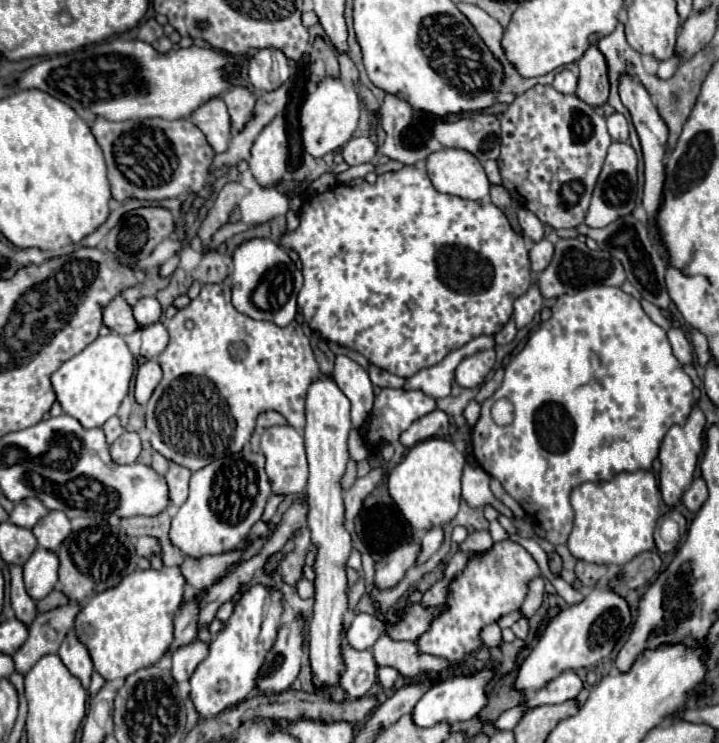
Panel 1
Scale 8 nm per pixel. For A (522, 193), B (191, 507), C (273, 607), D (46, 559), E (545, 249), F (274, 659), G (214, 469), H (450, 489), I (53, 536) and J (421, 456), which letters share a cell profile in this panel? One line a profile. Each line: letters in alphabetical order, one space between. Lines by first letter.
A
B G
C
D
E
F
H J
I

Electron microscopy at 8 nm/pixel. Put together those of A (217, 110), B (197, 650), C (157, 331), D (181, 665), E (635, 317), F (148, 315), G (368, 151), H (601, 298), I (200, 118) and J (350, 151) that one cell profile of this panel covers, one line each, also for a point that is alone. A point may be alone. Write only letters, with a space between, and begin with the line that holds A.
A I
B D
C
E H
F
G J

